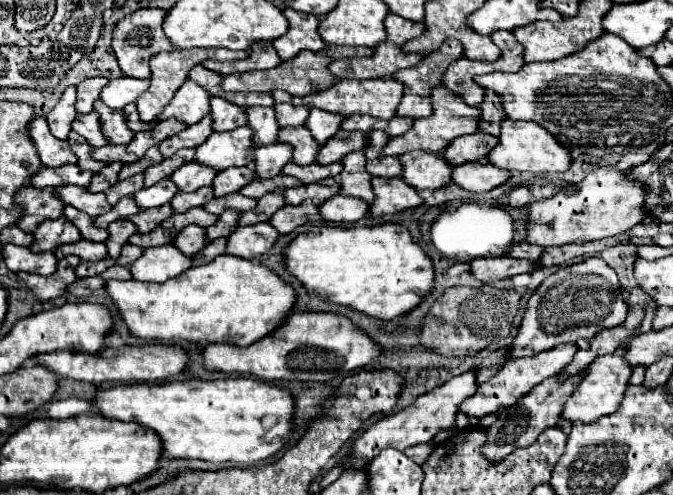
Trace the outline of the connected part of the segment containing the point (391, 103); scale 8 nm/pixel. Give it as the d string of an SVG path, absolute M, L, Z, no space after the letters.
M342 79L338 81L334 87L326 89L326 91L318 91L318 93L310 93L306 97L294 97L294 105L308 105L308 107L318 107L330 113L338 113L338 115L372 115L372 117L380 117L380 119L392 119L396 115L396 107L402 99L404 93L404 85L396 79L376 79L376 81L348 81Z

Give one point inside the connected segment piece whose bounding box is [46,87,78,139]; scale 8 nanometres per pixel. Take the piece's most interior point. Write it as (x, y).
(60, 119)

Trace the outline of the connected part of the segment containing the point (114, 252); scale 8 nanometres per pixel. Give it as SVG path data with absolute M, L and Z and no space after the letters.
M128 219L114 221L114 223L108 227L110 239L106 241L110 257L120 257L120 255L122 255L122 247L128 243L128 239L130 239L136 231L138 231L136 225L132 225L132 221L128 221Z

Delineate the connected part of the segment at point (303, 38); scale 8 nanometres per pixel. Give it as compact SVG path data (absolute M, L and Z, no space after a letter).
M286 9L284 15L290 21L290 29L284 37L278 37L274 41L276 51L280 53L282 61L288 61L292 57L296 57L300 51L308 49L312 53L320 53L324 51L328 45L324 43L324 39L318 33L318 25L320 19L316 15L308 15L308 13L298 13L294 9Z

